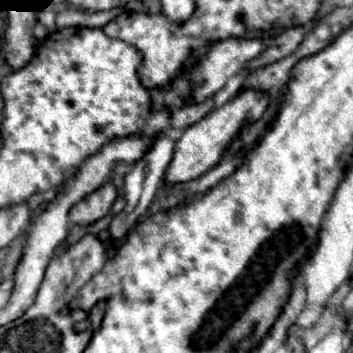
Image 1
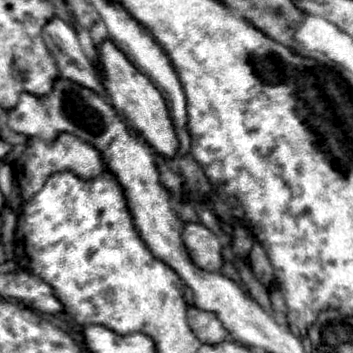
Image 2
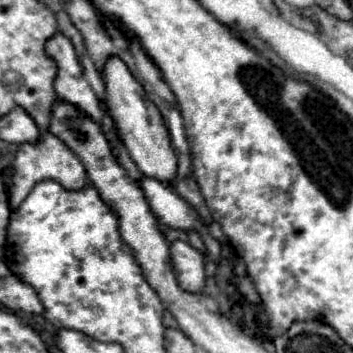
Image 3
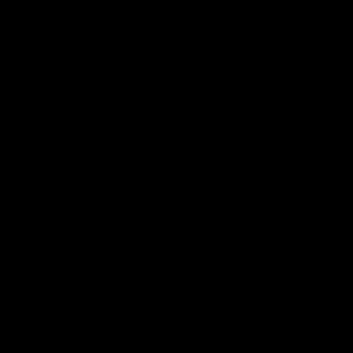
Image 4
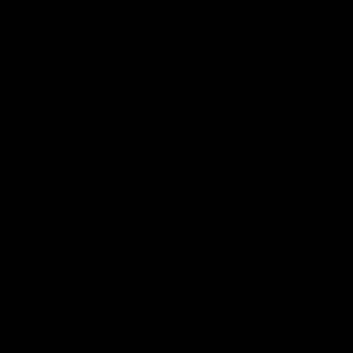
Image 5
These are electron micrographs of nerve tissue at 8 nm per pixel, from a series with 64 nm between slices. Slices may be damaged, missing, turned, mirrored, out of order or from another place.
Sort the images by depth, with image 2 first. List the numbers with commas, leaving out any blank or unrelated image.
2, 3, 1

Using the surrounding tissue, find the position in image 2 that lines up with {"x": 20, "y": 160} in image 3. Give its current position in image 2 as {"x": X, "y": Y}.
{"x": 29, "y": 154}

